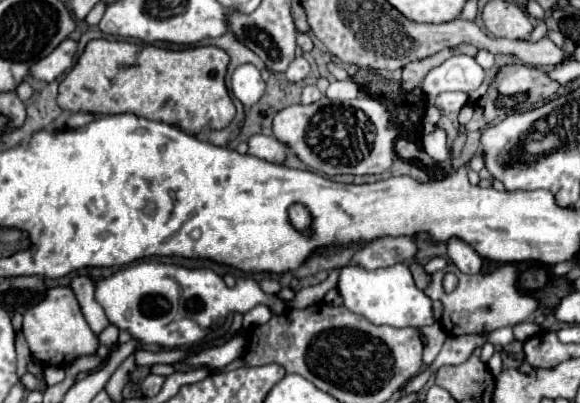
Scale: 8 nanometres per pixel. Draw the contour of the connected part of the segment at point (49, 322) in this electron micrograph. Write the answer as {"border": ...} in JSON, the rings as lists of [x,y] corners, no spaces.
{"border":[[[53,287],[37,307],[27,309],[23,313],[23,335],[29,343],[33,359],[43,365],[67,365],[71,359],[91,355],[97,349],[97,337],[87,325],[71,287]]]}

